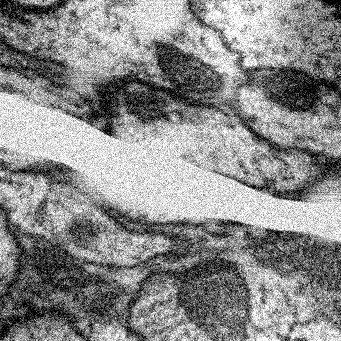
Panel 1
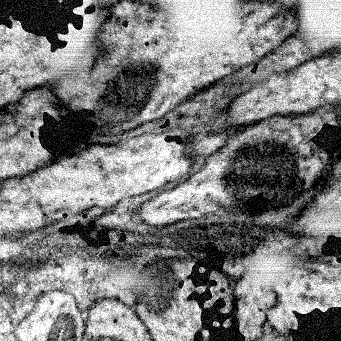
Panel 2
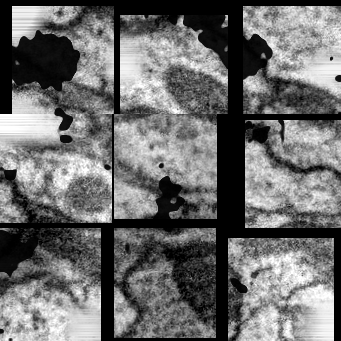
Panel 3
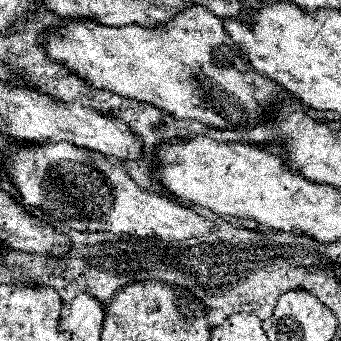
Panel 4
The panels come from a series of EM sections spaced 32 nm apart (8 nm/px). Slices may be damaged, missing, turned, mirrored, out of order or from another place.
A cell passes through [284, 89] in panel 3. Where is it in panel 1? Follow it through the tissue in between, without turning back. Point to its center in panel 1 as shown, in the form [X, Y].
[284, 109]

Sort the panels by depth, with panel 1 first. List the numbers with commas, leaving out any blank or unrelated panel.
1, 3, 2, 4

